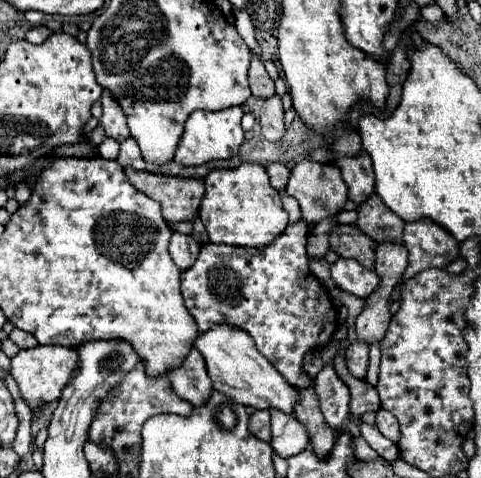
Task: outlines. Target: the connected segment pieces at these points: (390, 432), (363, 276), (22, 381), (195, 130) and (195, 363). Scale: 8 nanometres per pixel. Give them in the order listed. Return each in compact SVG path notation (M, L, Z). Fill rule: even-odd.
M384 409L376 411L376 427L378 427L378 431L380 431L386 439L390 439L390 441L394 441L394 443L400 441L398 419L396 419L390 411L384 411Z
M342 257L330 265L330 275L332 275L332 281L340 289L344 289L356 297L370 295L380 281L376 271L362 267L354 259L342 259Z
M38 345L34 349L18 351L10 359L10 375L14 377L26 405L30 409L40 409L60 397L62 387L74 375L76 361L78 361L78 355L74 349L66 349L66 347L58 347L58 345Z
M240 105L226 107L226 109L220 109L220 111L196 109L186 119L184 133L182 133L180 143L176 147L174 159L182 165L200 165L200 163L206 163L206 161L212 161L212 159L228 159L228 157L236 155L238 147L244 141L244 131L240 127L242 115L244 115L244 111L242 111Z
M196 347L190 349L190 353L184 357L180 367L174 367L166 375L176 395L192 405L202 405L212 391L210 377L206 375L204 357Z

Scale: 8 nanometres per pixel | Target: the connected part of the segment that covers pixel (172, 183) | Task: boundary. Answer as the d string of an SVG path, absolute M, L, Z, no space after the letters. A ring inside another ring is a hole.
M124 167L128 181L162 205L162 215L168 223L192 221L204 195L204 181L196 177L166 177L150 171Z

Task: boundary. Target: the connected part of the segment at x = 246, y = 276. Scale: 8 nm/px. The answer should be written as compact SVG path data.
M298 219L296 223L290 223L286 231L282 231L282 237L278 237L274 245L266 245L266 249L234 249L234 245L214 245L212 241L208 241L200 247L198 261L180 275L186 309L198 323L198 331L204 333L214 323L228 323L248 331L256 341L258 351L294 387L310 385L310 377L302 369L302 359L308 351L324 347L332 339L332 333L336 331L338 323L338 313L328 293L322 289L316 277L308 277L310 269L306 255L306 239L308 223L304 219Z

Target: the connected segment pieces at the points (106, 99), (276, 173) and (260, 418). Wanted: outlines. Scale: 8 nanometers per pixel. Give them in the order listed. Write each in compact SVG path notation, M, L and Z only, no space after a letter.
M104 91L100 101L102 101L102 109L104 109L104 113L100 117L100 123L106 129L106 135L114 137L114 139L118 139L122 143L124 139L130 137L130 131L128 131L128 125L126 125L126 117L122 113L122 107L106 91Z
M274 163L274 165L268 165L266 171L268 171L268 175L270 175L272 187L274 187L274 189L284 189L284 185L286 185L286 181L288 181L288 175L290 175L288 167L282 165L282 163Z
M256 411L250 415L250 433L254 433L262 441L270 441L270 413L268 411Z

